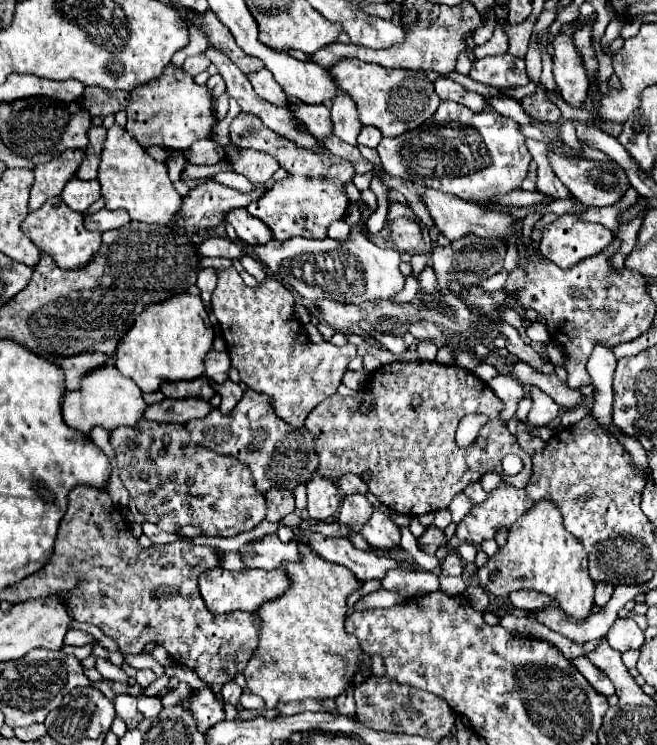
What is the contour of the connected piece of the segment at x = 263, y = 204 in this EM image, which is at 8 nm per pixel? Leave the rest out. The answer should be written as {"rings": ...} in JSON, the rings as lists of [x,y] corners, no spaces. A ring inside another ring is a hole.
{"rings":[[[240,113],[230,125],[232,141],[242,149],[258,149],[272,155],[280,167],[284,167],[290,177],[274,183],[272,189],[262,195],[254,205],[248,205],[248,213],[262,219],[270,229],[274,239],[286,241],[296,235],[306,239],[324,239],[326,229],[334,219],[342,219],[348,207],[348,199],[344,195],[342,185],[356,175],[354,165],[348,159],[334,157],[332,153],[318,153],[312,149],[298,147],[290,139],[284,139],[276,131],[268,129],[256,115]],[[326,177],[326,181],[322,181]]]}

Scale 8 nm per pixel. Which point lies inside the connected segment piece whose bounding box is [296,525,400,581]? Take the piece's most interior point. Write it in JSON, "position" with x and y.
{"position":[364,565]}

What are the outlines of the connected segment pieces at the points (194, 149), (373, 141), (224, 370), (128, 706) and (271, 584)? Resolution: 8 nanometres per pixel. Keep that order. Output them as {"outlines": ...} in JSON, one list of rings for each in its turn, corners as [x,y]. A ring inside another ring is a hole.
{"outlines":[[[[200,139],[186,151],[186,157],[196,165],[216,165],[224,157],[224,149],[212,139]]],[[[362,127],[360,135],[358,135],[358,145],[366,145],[366,147],[378,147],[382,139],[382,133],[376,127]]],[[[208,351],[206,355],[206,377],[214,383],[224,383],[228,379],[228,369],[230,369],[230,355],[226,351]]],[[[122,693],[122,695],[118,695],[116,697],[116,715],[132,729],[132,727],[136,727],[144,717],[142,717],[142,713],[138,711],[138,707],[136,707],[136,697],[132,697],[132,695],[128,695],[128,693]]],[[[222,567],[214,571],[206,571],[200,579],[200,593],[206,607],[212,613],[230,613],[230,611],[258,611],[262,603],[274,601],[290,589],[290,577],[282,569],[264,571],[264,569],[248,569],[244,573],[226,571]]]]}

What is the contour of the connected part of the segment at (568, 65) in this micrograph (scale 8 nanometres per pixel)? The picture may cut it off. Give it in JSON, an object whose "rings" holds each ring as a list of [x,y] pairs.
{"rings":[[[576,25],[568,27],[560,35],[554,37],[554,79],[566,103],[572,107],[582,107],[588,89],[586,67],[580,57],[580,51],[574,45],[574,33],[578,31]]]}

